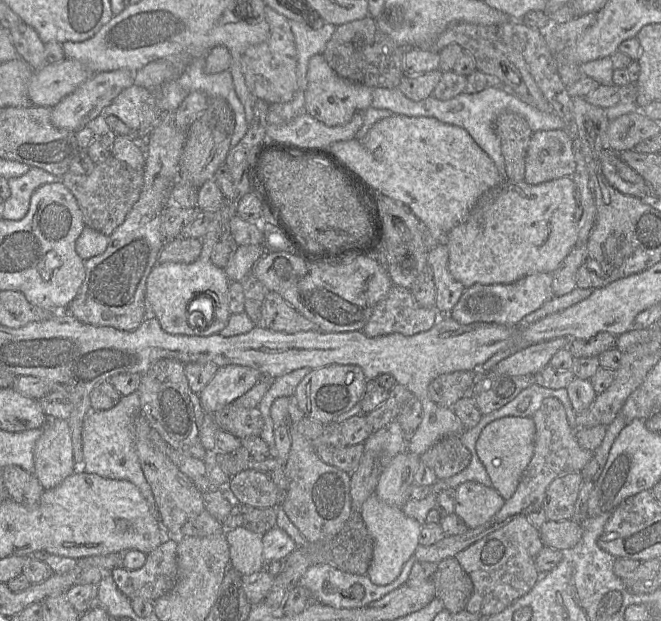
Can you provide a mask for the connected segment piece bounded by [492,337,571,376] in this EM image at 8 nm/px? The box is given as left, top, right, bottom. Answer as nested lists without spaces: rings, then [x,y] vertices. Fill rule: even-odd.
[[[566,337],[554,338],[530,345],[498,362],[492,370],[509,375],[535,375],[549,365],[552,356],[562,348],[568,347]]]

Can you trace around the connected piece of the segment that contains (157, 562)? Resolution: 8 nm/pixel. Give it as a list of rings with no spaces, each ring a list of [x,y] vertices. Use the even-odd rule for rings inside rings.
[[[171,537],[147,555],[146,562],[141,568],[128,570],[122,565],[116,566],[111,575],[118,589],[130,600],[140,597],[152,602],[170,592],[177,582],[177,546],[178,538]]]

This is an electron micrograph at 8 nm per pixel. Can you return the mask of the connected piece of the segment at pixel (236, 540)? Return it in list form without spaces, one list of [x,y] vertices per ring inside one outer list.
[[[239,526],[226,530],[231,566],[242,575],[250,575],[265,568],[263,536]]]

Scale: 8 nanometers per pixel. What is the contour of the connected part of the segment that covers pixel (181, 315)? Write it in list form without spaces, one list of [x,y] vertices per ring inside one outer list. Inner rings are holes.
[[[211,216],[206,234],[201,239],[202,248],[197,260],[192,263],[157,263],[146,280],[146,302],[149,312],[159,321],[162,329],[169,334],[187,336],[211,336],[219,334],[230,317],[228,290],[230,281],[224,269],[211,262],[211,253],[216,243],[223,237],[223,225],[217,216]],[[206,295],[213,301],[212,319],[196,326],[190,322],[188,311],[192,299]]]

